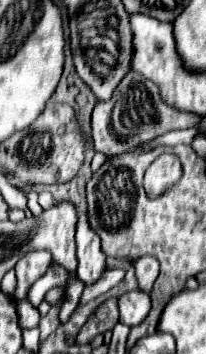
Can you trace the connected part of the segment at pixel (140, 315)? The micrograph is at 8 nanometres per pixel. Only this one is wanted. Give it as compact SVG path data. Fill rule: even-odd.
M132 290L120 296L118 304L120 304L120 322L130 328L142 324L150 312L150 296L140 290Z

